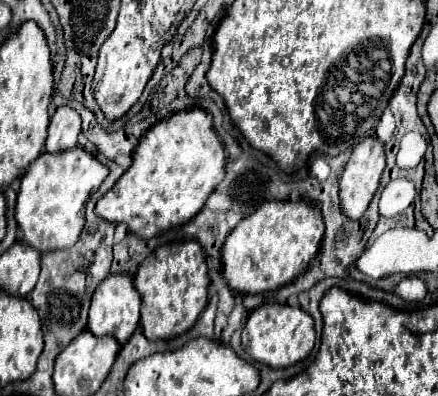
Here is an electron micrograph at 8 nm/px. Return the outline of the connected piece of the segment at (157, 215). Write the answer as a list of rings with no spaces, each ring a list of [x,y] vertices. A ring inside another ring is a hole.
[[[193,107],[179,113],[173,113],[169,119],[153,125],[139,141],[133,153],[133,165],[121,175],[121,179],[97,201],[95,213],[107,219],[109,223],[125,223],[129,233],[135,233],[143,239],[157,237],[161,231],[169,227],[183,225],[193,219],[205,205],[209,193],[223,181],[225,177],[225,149],[213,129],[213,117],[209,111]]]

